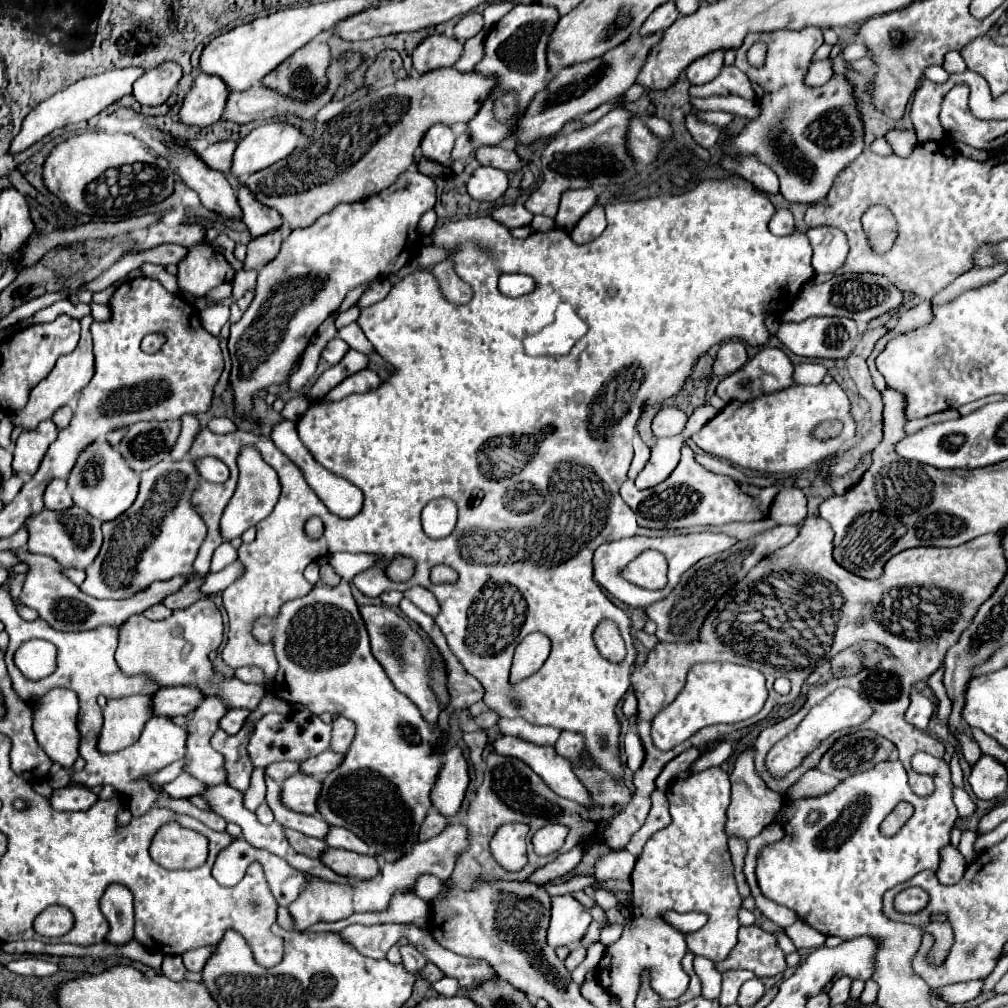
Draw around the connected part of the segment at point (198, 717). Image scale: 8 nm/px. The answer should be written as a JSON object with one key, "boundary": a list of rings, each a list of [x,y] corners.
{"boundary":[[[208,695],[188,721],[186,773],[196,775],[196,779],[208,785],[226,783],[224,755],[214,751],[210,745],[212,733],[218,729],[218,721],[226,713],[228,713],[228,707],[224,705],[224,701],[216,695]]]}

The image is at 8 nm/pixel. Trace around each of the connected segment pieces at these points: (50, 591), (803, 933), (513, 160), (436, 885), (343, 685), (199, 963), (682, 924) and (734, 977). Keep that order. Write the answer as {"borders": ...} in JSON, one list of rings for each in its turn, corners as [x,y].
{"borders":[[[[18,549],[16,553],[20,555],[20,561],[30,565],[30,571],[26,573],[24,589],[20,593],[20,601],[24,601],[24,605],[36,609],[40,613],[40,619],[50,623],[58,631],[88,631],[88,629],[96,629],[100,625],[120,625],[128,617],[144,613],[148,607],[160,603],[166,595],[178,591],[178,587],[182,587],[182,581],[186,581],[182,577],[174,577],[170,581],[152,583],[148,589],[144,589],[128,599],[122,599],[122,601],[106,601],[106,599],[100,601],[100,599],[94,599],[94,597],[88,597],[86,593],[82,593],[80,587],[76,587],[66,575],[62,575],[56,559],[46,557],[46,555],[34,555],[34,553],[28,553],[22,549]]],[[[796,921],[792,927],[788,927],[786,935],[794,941],[796,949],[816,949],[816,947],[824,945],[824,941],[826,941],[826,937],[822,933],[808,927],[804,921]]],[[[494,145],[494,147],[480,147],[476,151],[476,159],[480,161],[480,165],[492,165],[496,169],[502,169],[502,171],[520,171],[526,161],[522,161],[516,151],[510,151],[510,149],[504,149],[500,145]]],[[[420,875],[414,883],[414,893],[424,901],[432,901],[440,893],[440,889],[442,889],[442,883],[434,875]]],[[[340,583],[338,587],[314,585],[314,589],[306,597],[284,603],[280,607],[280,613],[270,619],[266,637],[266,641],[274,643],[276,659],[280,663],[280,699],[288,703],[300,703],[316,715],[328,711],[332,715],[348,715],[348,719],[356,721],[356,739],[346,753],[344,763],[322,779],[318,813],[328,825],[354,831],[360,839],[368,843],[372,855],[378,855],[390,863],[398,861],[418,841],[420,825],[428,809],[432,807],[430,791],[442,767],[442,741],[448,739],[450,731],[448,711],[442,711],[438,723],[432,725],[420,715],[418,707],[406,695],[394,689],[384,669],[370,653],[366,625],[348,583]]],[[[210,945],[210,947],[198,947],[198,949],[190,949],[182,955],[184,965],[188,971],[202,971],[204,963],[216,953],[218,945]]],[[[664,911],[664,913],[660,913],[660,917],[668,925],[672,925],[674,929],[678,929],[684,935],[690,935],[690,933],[698,931],[708,921],[702,913],[674,913],[674,911]]],[[[728,969],[722,973],[720,1005],[734,1005],[738,999],[738,989],[744,981],[752,979],[752,971],[746,969]]]]}

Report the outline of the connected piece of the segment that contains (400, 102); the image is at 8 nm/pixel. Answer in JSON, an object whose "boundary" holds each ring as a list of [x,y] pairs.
{"boundary":[[[442,67],[424,73],[420,79],[408,77],[372,89],[346,105],[334,121],[308,135],[288,159],[252,173],[240,179],[240,183],[246,185],[260,203],[276,209],[288,227],[308,227],[324,215],[324,211],[332,211],[336,203],[366,199],[390,187],[398,175],[414,163],[416,149],[432,125],[442,123],[454,127],[456,123],[468,123],[496,85],[494,75],[480,71],[462,73],[454,67]]]}

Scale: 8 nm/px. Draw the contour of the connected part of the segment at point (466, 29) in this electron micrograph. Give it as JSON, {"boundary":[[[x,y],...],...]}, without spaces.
{"boundary":[[[468,13],[468,15],[464,15],[464,17],[456,23],[456,27],[454,27],[454,37],[456,37],[460,43],[464,43],[466,39],[474,37],[482,27],[484,27],[484,17],[482,17],[480,13]]]}

